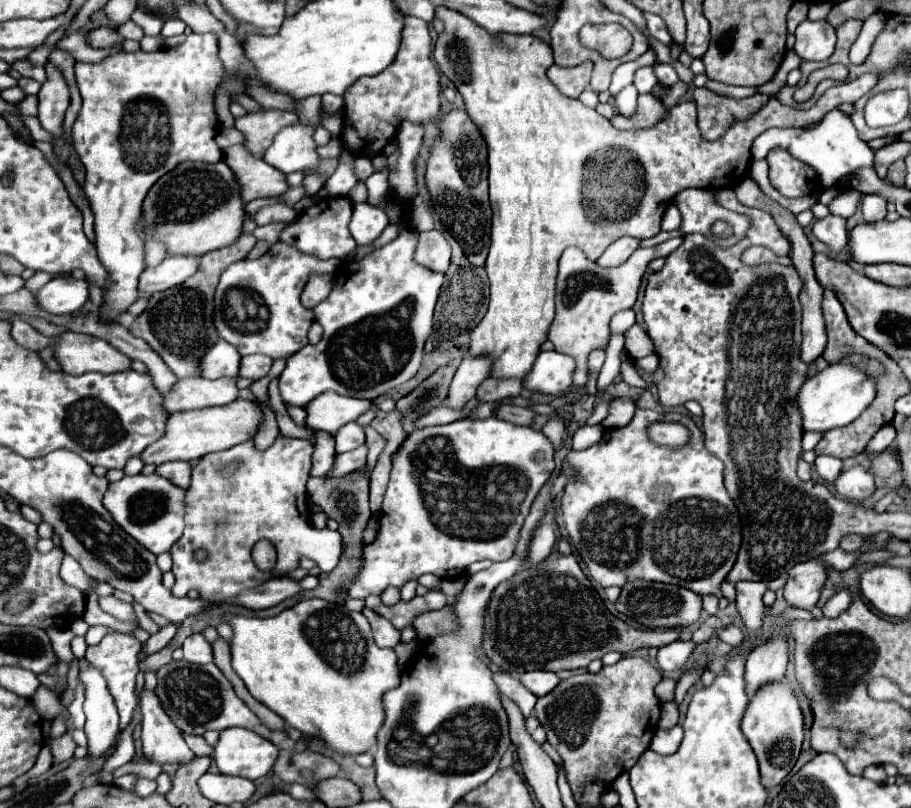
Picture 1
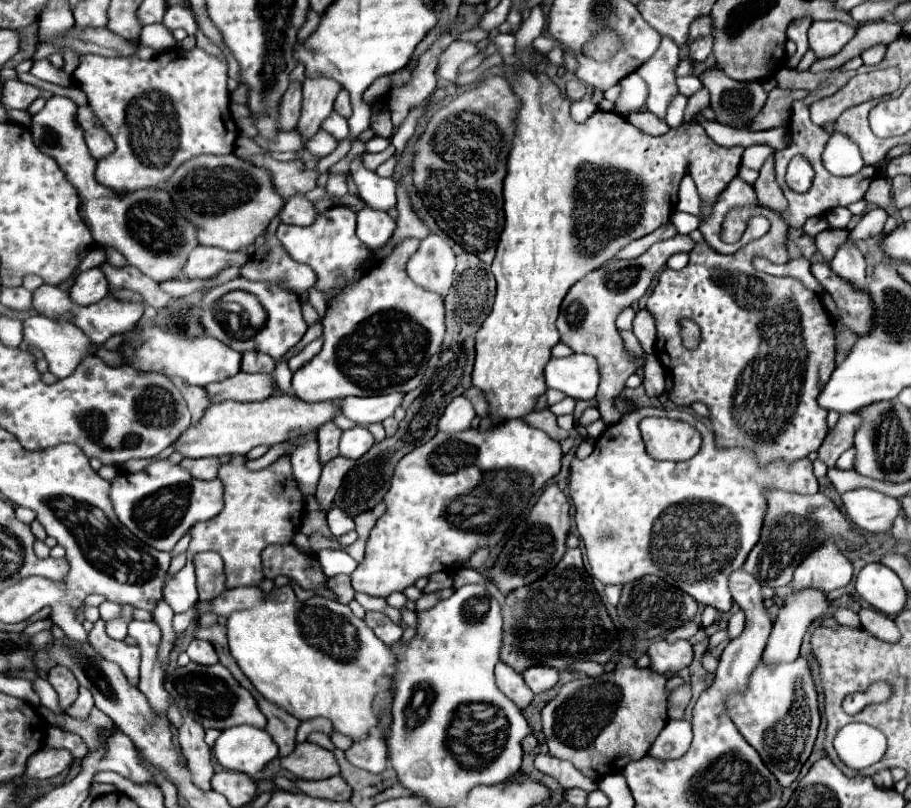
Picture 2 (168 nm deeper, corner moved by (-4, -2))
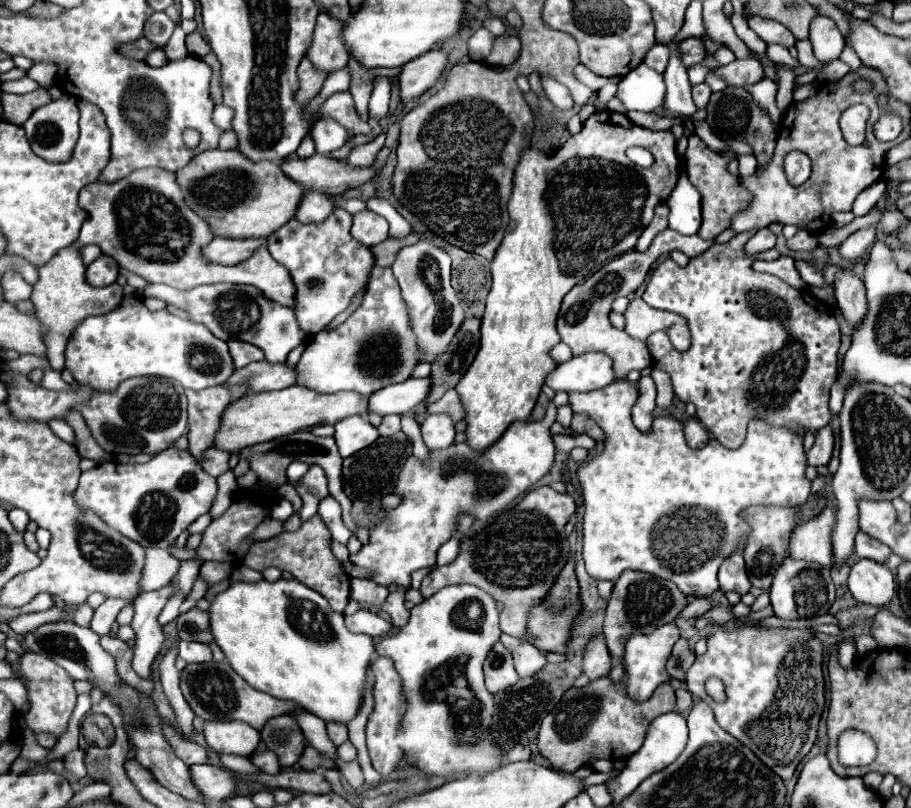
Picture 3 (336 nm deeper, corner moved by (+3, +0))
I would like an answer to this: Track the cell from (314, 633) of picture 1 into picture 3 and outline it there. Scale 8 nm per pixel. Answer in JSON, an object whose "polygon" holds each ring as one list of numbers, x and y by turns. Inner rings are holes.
{"polygon":[[265,579,257,583,233,583,227,591,213,597,209,619,217,645,223,649,231,667,247,683,251,683,251,687,279,699,291,699,327,723,347,723,359,711,365,685,365,669,375,653,373,639,347,631,343,615,335,613,327,599,311,587,305,587,297,579,279,579,275,583]]}

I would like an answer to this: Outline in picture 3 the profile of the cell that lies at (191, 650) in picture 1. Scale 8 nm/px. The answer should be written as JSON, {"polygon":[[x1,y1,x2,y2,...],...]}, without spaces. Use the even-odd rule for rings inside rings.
{"polygon":[[181,641,179,643,179,657,185,663,207,663,207,661,211,661,211,649,203,643]]}

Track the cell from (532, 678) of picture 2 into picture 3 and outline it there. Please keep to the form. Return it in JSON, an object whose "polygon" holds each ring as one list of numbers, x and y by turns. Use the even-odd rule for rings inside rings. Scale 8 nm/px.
{"polygon":[[501,635,501,641,507,645,507,649,511,651,513,659,515,659,515,669,521,677,529,677,529,675,535,675,545,663,547,659,543,657,543,653,527,643,527,641,521,641,521,639,515,639,511,635]]}

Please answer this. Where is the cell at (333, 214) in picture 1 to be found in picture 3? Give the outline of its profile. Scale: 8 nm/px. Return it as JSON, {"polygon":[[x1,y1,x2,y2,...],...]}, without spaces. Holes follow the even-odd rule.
{"polygon":[[335,209,323,223,299,223,287,221,283,227,269,235,267,247,273,259,285,265,295,281,295,317,299,327,307,335,315,335,339,313,343,313,355,293,359,293,369,281,369,273,375,267,371,249,355,241,349,233,351,215,345,209]]}

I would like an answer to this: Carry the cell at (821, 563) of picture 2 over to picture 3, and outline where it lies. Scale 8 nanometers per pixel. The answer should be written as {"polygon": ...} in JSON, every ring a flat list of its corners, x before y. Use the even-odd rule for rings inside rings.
{"polygon":[[831,503,825,505,825,509,805,521,795,525,791,539,789,539,789,551,795,559,807,559,815,561,821,567,831,569,833,563,833,551,831,551,831,527,835,523,835,509]]}

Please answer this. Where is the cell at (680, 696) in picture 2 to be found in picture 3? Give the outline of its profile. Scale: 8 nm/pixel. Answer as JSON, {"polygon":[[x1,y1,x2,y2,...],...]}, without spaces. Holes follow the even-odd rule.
{"polygon":[[679,687,675,693,677,693,677,711,679,711,679,713,687,711,687,709,693,705,691,693,689,693,685,687]]}

